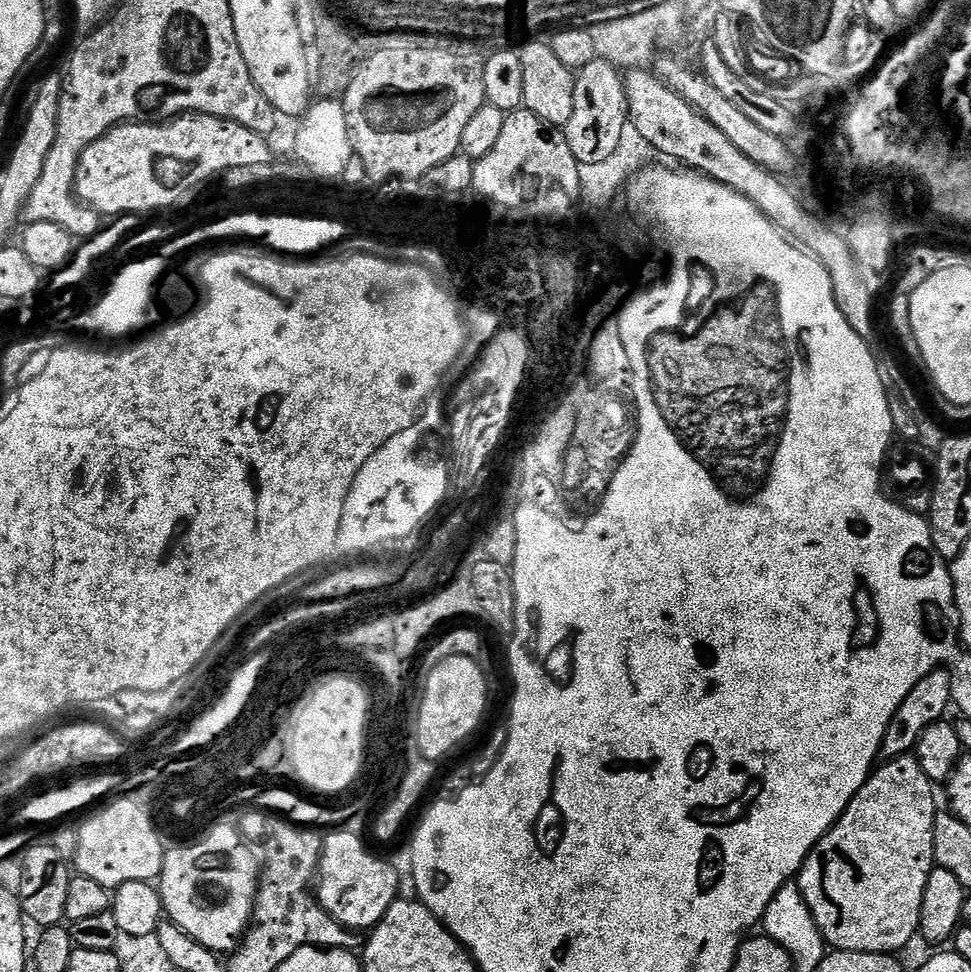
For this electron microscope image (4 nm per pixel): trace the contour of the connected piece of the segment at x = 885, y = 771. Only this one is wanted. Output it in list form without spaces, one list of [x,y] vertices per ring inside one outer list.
[[[915,755],[900,756],[896,760],[881,763],[868,777],[868,781],[854,794],[850,806],[846,806],[844,813],[838,818],[838,822],[828,831],[820,841],[812,848],[811,854],[804,859],[804,865],[798,873],[798,885],[803,894],[806,906],[813,915],[814,922],[825,938],[825,941],[833,949],[842,952],[887,952],[899,953],[899,948],[904,948],[912,939],[917,939],[920,930],[920,915],[922,914],[922,894],[926,891],[926,882],[930,879],[933,868],[937,867],[934,854],[934,822],[938,805],[936,805],[936,792],[934,782],[926,778],[926,770],[918,766]]]

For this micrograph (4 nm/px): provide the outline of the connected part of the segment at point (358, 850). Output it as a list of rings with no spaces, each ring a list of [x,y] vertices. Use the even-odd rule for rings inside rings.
[[[332,830],[328,837],[323,837],[318,879],[314,884],[316,898],[343,928],[371,930],[398,899],[400,876],[354,833],[340,831],[344,830]]]

